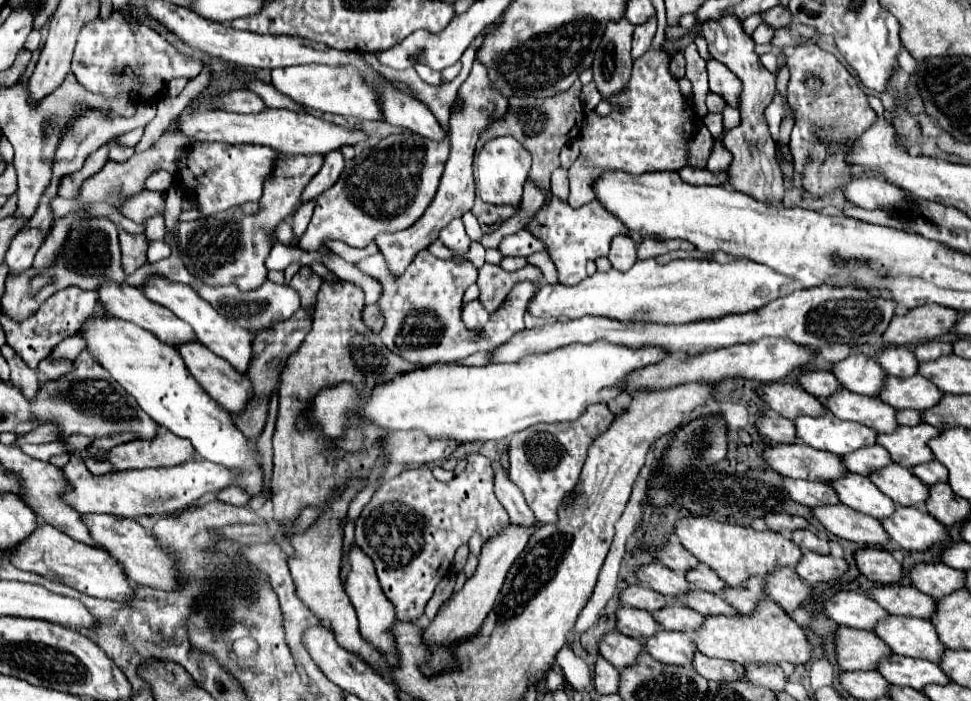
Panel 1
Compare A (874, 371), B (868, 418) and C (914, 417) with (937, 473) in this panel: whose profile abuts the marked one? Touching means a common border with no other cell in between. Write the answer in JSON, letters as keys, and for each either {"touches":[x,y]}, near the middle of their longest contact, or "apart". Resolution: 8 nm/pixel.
{"A":"apart","B":"apart","C":"apart"}

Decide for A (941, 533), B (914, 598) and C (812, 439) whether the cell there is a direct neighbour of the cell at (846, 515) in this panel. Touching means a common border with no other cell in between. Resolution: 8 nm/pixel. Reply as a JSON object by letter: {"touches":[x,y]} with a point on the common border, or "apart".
{"A":{"touches":[886,532]},"B":"apart","C":"apart"}

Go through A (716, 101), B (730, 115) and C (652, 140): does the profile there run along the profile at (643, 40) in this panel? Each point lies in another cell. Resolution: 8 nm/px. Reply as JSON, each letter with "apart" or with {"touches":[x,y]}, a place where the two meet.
{"A":"apart","B":"apart","C":{"touches":[644,52]}}

